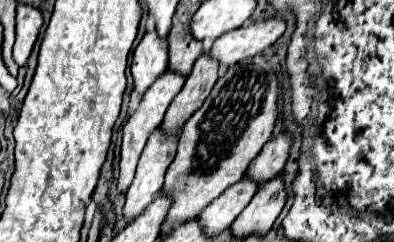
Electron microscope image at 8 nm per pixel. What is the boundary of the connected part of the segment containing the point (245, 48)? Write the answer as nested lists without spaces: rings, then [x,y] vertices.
[[[269,18],[255,24],[245,24],[235,28],[233,32],[225,32],[217,38],[209,50],[211,58],[215,58],[221,66],[229,68],[239,64],[241,60],[253,58],[261,54],[267,46],[271,46],[285,32],[285,22],[279,18]]]

